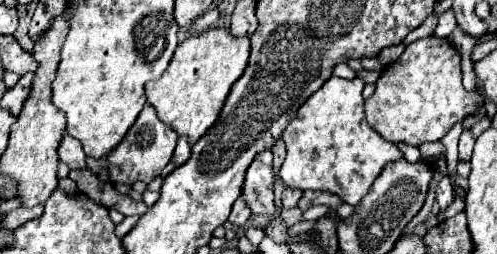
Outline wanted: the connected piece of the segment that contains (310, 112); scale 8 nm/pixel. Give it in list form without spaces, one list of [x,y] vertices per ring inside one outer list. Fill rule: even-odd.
[[[331,76],[297,112],[295,120],[283,132],[287,158],[279,170],[279,178],[289,188],[299,190],[325,190],[339,196],[345,204],[357,206],[369,192],[381,170],[395,160],[403,158],[403,152],[381,140],[373,128],[369,128],[363,114],[363,90],[361,78],[343,80]]]

